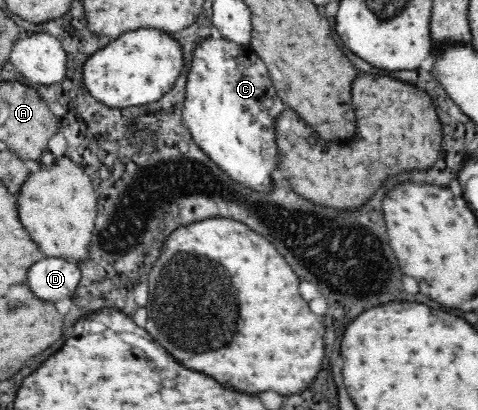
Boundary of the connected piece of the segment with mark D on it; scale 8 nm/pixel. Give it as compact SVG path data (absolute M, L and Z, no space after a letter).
M47 256L31 266L29 288L39 300L57 304L75 298L80 278L78 265L67 259Z

